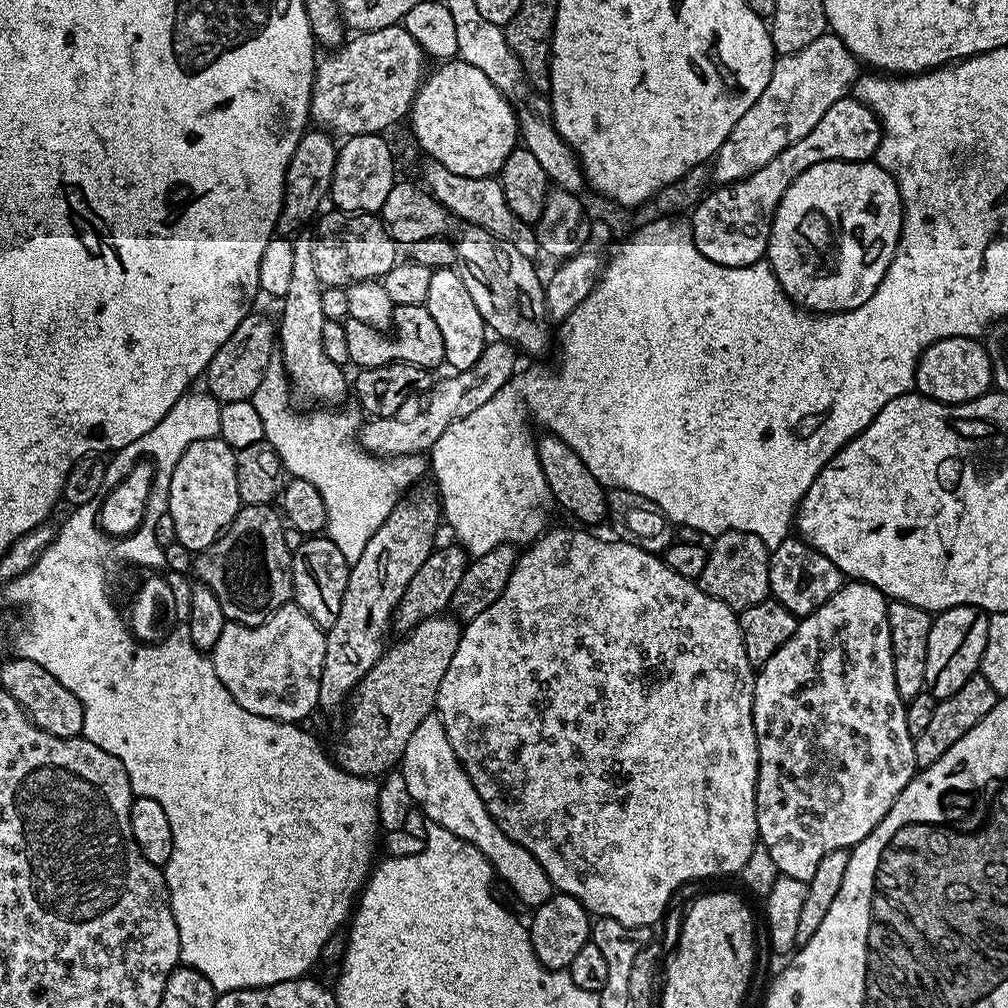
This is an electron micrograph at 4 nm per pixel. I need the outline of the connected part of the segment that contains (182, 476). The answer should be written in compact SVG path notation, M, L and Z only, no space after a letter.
M221 438L194 442L178 458L170 478L167 512L174 518L176 543L193 554L204 552L231 524L241 507L235 451Z

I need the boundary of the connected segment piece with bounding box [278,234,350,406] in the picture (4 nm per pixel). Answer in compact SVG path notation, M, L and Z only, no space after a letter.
M300 234L292 240L294 246L294 267L290 274L290 283L282 297L284 309L278 316L278 356L288 373L288 382L293 393L313 400L316 406L336 406L344 395L349 395L350 380L344 377L345 369L336 364L322 350L322 326L325 319L322 314L322 290L324 285L318 278L318 269L314 266L314 243L311 235Z

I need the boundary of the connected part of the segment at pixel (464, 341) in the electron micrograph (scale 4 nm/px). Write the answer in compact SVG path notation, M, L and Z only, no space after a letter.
M455 267L437 268L433 271L430 294L426 294L426 307L446 346L444 364L452 367L449 369L453 373L475 368L478 358L482 358L484 353L486 325L482 314L478 314L478 306L474 306L474 298L470 298L470 290L466 290L466 282Z

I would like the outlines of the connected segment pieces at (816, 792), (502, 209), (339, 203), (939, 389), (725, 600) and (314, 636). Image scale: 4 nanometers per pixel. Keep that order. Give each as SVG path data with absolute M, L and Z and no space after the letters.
M845 582L832 597L818 610L814 610L797 623L792 637L773 654L770 662L766 662L755 673L754 730L758 746L758 774L756 775L756 831L759 843L770 850L770 858L774 858L777 873L803 881L814 878L814 870L818 870L818 862L830 854L830 850L853 849L894 806L898 794L906 790L906 786L918 769L914 762L914 737L906 730L906 701L898 694L898 686L894 682L894 658L890 642L890 622L888 621L888 605L883 592L874 586L859 582Z
M429 159L427 163L428 165L424 168L425 182L423 181L423 183L426 185L427 191L435 196L436 201L448 213L455 219L457 216L458 219L465 220L463 222L465 225L481 228L499 240L510 242L510 246L514 246L514 250L518 250L518 254L526 254L528 260L537 259L539 244L538 238L535 236L535 227L522 222L522 218L518 218L518 214L514 214L514 210L510 210L510 206L506 206L506 194L502 194L499 179L491 176L466 178L462 174L454 174L450 170L446 170L446 166L442 166L437 160Z
M380 134L349 136L339 145L332 179L330 200L341 212L379 213L393 184L397 183L396 164L392 161L392 148Z
M970 336L942 338L930 345L916 361L915 391L943 404L961 404L984 395L993 387L987 347Z
M726 530L715 537L711 544L707 549L706 566L702 566L698 581L703 592L710 594L710 598L718 598L718 602L733 610L743 610L769 599L770 550L762 538L758 538L758 534L750 534L746 530Z
M294 602L283 604L274 615L266 618L260 624L225 623L222 634L218 634L218 642L214 642L210 653L210 659L214 666L214 674L218 674L222 686L226 686L226 690L230 690L234 702L238 702L238 706L242 706L242 710L250 710L250 714L258 714L262 718L270 718L271 720L286 720L289 722L303 721L303 716L310 715L312 708L315 709L318 705L318 686L320 685L320 675L322 674L324 655L326 654L325 635L325 629L319 628Z

